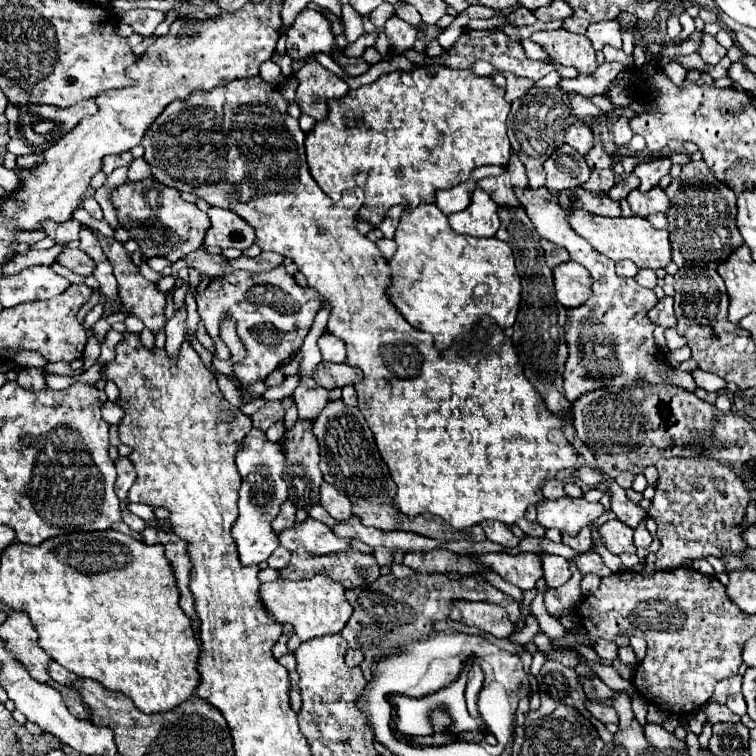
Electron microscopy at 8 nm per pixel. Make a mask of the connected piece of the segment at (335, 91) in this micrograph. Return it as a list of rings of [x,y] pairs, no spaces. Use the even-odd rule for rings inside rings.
[[[310,55],[298,71],[292,75],[298,81],[296,89],[296,103],[300,105],[302,113],[318,119],[326,117],[326,103],[328,99],[340,99],[348,93],[348,83],[334,75],[332,71],[324,69],[314,55]]]

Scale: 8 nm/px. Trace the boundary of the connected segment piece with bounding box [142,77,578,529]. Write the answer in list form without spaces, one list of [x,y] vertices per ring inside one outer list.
[[[250,77],[250,79],[236,79],[236,81],[228,83],[228,85],[212,89],[212,91],[194,91],[194,95],[190,95],[190,99],[184,99],[184,101],[176,99],[174,103],[170,103],[162,111],[162,115],[158,115],[158,119],[150,125],[150,131],[146,131],[146,135],[142,139],[142,147],[144,147],[144,159],[152,167],[154,179],[158,179],[160,183],[164,183],[168,187],[176,187],[178,191],[190,191],[196,197],[208,201],[208,205],[234,211],[236,215],[246,219],[246,223],[250,223],[250,227],[254,227],[254,231],[256,231],[258,247],[262,251],[276,251],[276,253],[292,259],[296,263],[298,271],[302,271],[306,275],[308,287],[312,287],[312,289],[316,289],[320,293],[320,299],[322,299],[324,307],[330,309],[328,333],[340,337],[346,343],[346,349],[348,349],[346,363],[352,365],[352,367],[360,367],[362,373],[364,373],[362,381],[356,383],[358,409],[362,411],[370,431],[374,433],[378,451],[380,451],[384,463],[388,465],[390,477],[396,483],[394,509],[402,511],[410,519],[418,517],[420,513],[432,513],[432,515],[438,515],[444,521],[448,521],[454,529],[466,529],[466,527],[472,527],[472,525],[488,521],[488,519],[496,519],[496,521],[502,521],[506,525],[512,525],[520,517],[524,517],[528,505],[536,505],[536,503],[540,503],[544,499],[542,497],[542,485],[548,479],[554,479],[562,469],[572,469],[578,463],[578,453],[566,441],[566,437],[564,437],[564,433],[560,429],[560,419],[546,409],[542,397],[536,393],[536,389],[524,377],[524,371],[522,371],[522,365],[518,361],[518,355],[516,355],[510,339],[502,333],[500,327],[494,325],[494,333],[490,335],[490,339],[478,339],[478,337],[468,335],[460,345],[454,345],[448,351],[440,353],[440,351],[436,351],[436,347],[434,347],[434,343],[432,343],[428,333],[422,333],[422,331],[414,329],[394,309],[394,305],[390,303],[390,299],[386,295],[386,285],[388,285],[388,279],[390,279],[388,263],[384,261],[384,257],[376,249],[376,245],[372,241],[368,241],[366,235],[360,235],[356,231],[356,213],[358,213],[360,205],[364,203],[364,191],[360,187],[350,189],[336,203],[324,191],[320,191],[318,183],[314,181],[314,177],[308,171],[308,163],[306,163],[306,155],[304,155],[304,133],[302,133],[302,129],[298,125],[298,119],[288,115],[288,103],[280,95],[278,87],[272,87],[270,83],[262,81],[262,77]]]

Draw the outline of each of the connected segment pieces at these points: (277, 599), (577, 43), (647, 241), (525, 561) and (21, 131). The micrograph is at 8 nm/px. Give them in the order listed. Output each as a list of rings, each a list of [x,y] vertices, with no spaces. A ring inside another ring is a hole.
[[[314,575],[312,579],[306,579],[306,581],[278,579],[272,583],[264,583],[260,587],[260,601],[266,613],[274,617],[278,623],[294,625],[294,635],[288,641],[292,649],[296,649],[302,641],[308,641],[320,635],[340,633],[352,615],[352,607],[344,597],[344,587],[332,581],[328,575]]]
[[[556,29],[536,31],[530,39],[538,43],[550,55],[552,61],[566,67],[576,67],[578,73],[590,75],[598,67],[592,43],[584,35],[574,35],[566,29]]]
[[[572,209],[568,213],[568,223],[570,227],[584,237],[596,251],[602,255],[610,257],[612,261],[618,259],[630,259],[634,261],[640,269],[664,269],[672,257],[670,257],[670,245],[668,245],[668,231],[656,229],[650,225],[648,219],[644,217],[604,217],[604,215],[594,215],[588,211],[578,211]]]
[[[484,553],[478,555],[478,559],[480,563],[492,567],[502,579],[520,589],[534,589],[542,579],[542,561],[536,553]]]
[[[86,99],[82,103],[76,103],[74,107],[64,107],[64,109],[50,107],[50,105],[26,105],[26,107],[8,105],[6,107],[6,119],[10,125],[8,151],[14,153],[16,157],[28,155],[28,153],[40,153],[46,147],[54,145],[58,139],[62,139],[62,135],[72,131],[84,115],[92,115],[96,111],[98,111],[98,105],[94,99]]]

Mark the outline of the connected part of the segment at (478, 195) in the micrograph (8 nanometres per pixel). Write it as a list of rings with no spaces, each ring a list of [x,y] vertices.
[[[484,189],[474,191],[470,207],[460,213],[448,215],[450,225],[456,233],[474,235],[474,237],[494,237],[500,221],[498,221],[498,205],[490,199]]]

